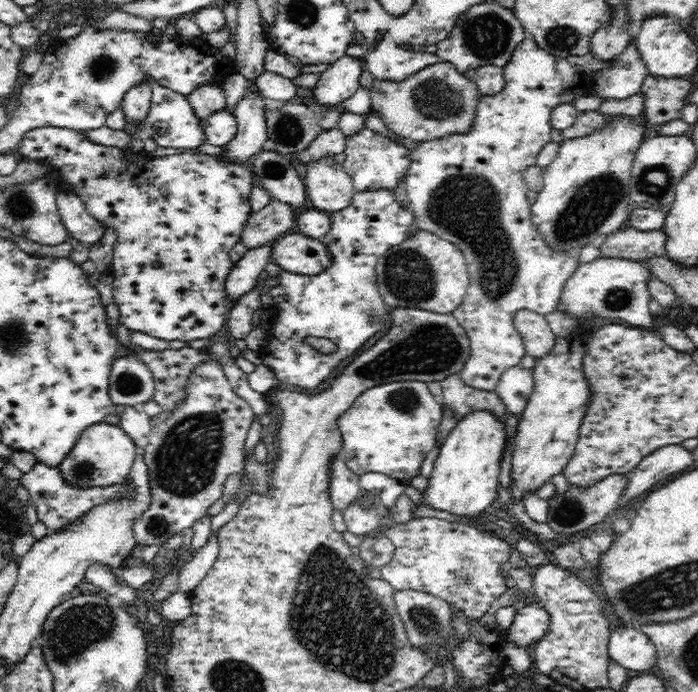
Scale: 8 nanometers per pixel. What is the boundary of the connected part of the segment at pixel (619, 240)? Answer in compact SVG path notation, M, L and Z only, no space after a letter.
M624 227L607 235L599 246L600 257L625 258L625 260L645 261L665 256L664 248L667 236L661 230L642 231Z

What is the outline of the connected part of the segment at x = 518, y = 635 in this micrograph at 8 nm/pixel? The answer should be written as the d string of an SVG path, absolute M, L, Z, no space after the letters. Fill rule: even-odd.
M530 603L517 610L512 626L507 628L507 633L504 634L503 643L509 642L527 649L534 642L546 637L548 629L550 629L549 613L538 603Z

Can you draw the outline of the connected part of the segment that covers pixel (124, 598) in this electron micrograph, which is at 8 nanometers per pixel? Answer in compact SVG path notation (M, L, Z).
M96 562L96 565L88 566L83 581L97 586L102 593L110 594L112 601L118 600L122 605L127 604L132 607L136 600L136 589L130 587L128 583L124 584L123 579L116 577L107 564Z

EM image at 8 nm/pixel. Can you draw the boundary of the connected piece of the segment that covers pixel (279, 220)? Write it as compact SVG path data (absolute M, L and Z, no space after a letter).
M271 198L264 208L250 215L241 234L241 243L253 249L273 242L292 228L296 218L294 209L284 201Z

